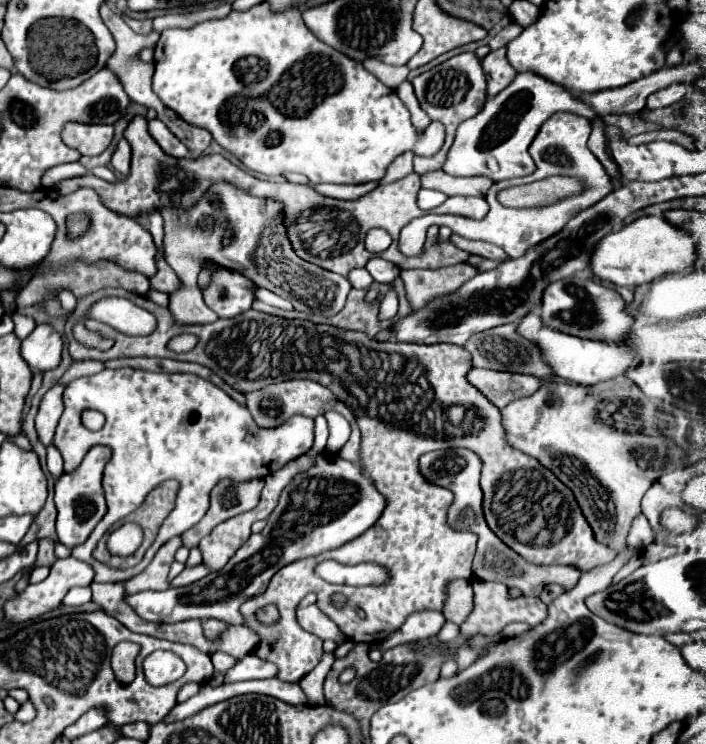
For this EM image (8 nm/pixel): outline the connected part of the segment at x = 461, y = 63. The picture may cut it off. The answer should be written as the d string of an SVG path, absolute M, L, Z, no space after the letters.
M460 53L460 55L440 63L438 67L414 77L412 85L414 85L414 93L420 101L420 107L428 113L428 117L432 121L440 121L446 129L446 139L444 139L444 145L442 145L440 153L436 153L434 157L420 157L420 155L414 157L414 171L418 175L424 175L424 173L436 171L444 165L446 153L448 153L448 149L454 141L456 127L462 121L474 117L482 109L482 105L486 101L486 79L484 79L484 71L480 67L478 57L474 53Z

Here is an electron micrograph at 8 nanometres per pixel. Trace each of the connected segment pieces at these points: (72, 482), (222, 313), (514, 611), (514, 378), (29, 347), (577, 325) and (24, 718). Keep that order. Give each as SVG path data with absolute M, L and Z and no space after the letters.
M92 447L84 461L74 469L72 473L62 473L56 479L54 485L54 501L58 509L58 519L56 519L56 531L60 537L60 543L66 547L74 547L78 543L84 543L96 523L104 517L106 513L106 499L104 499L104 489L102 489L102 471L106 461L110 459L110 447Z
M220 267L202 289L202 299L218 317L236 317L252 307L256 299L254 291L254 281L238 271Z
M472 579L470 581L474 587L474 611L470 613L470 617L460 625L460 633L462 637L472 637L476 633L482 635L494 635L498 631L502 631L508 623L512 621L524 621L528 625L538 625L546 619L548 615L548 607L542 603L540 597L518 597L518 599L510 599L508 597L508 589L502 583L488 583L488 581L480 581L480 579Z
M472 369L468 373L472 385L480 387L480 391L496 403L496 407L504 407L506 403L528 397L540 387L540 381L530 375L514 375L492 369Z
M48 323L36 329L22 341L22 357L32 371L56 369L62 361L62 335Z
M582 275L552 283L544 291L540 317L550 329L592 341L624 341L634 325L634 317L626 313L626 303L614 289L602 287Z
M26 701L26 703L18 709L18 713L14 715L14 719L16 719L16 721L22 721L22 723L32 721L34 717L36 717L36 709L34 709L34 705L32 705L30 701Z

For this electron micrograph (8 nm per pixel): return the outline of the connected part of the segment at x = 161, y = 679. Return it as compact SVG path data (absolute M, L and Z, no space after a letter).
M150 653L144 659L144 675L152 685L166 685L184 675L186 665L174 653Z

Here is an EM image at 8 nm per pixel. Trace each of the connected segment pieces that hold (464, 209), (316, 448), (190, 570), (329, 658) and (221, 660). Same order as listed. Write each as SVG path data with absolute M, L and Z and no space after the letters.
M448 197L444 205L432 209L430 213L452 213L472 219L484 219L488 213L488 203L484 197Z
M316 417L316 429L314 429L314 445L310 447L310 451L306 453L308 457L316 457L324 451L324 445L326 445L326 439L328 439L328 425L326 425L326 419L324 417Z
M204 563L194 565L194 567L188 567L188 565L186 565L186 569L172 581L172 587L184 587L184 585L190 585L190 583L194 583L194 581L206 577L208 573L210 573L210 569L208 569Z
M324 653L320 663L300 681L300 687L306 693L310 705L326 705L323 685L334 660L333 653Z
M220 651L213 653L210 657L214 670L222 674L225 674L236 662L235 658Z

